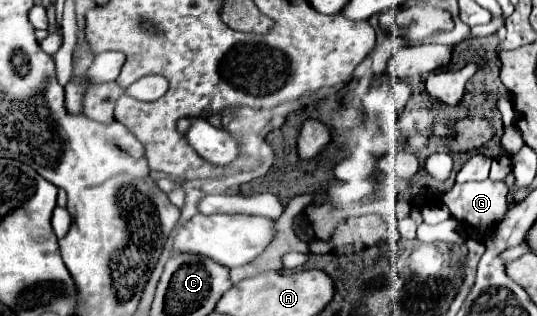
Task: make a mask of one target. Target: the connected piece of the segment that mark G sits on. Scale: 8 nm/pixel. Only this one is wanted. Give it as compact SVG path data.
M488 178L481 182L455 183L449 191L440 194L440 202L450 209L451 215L458 221L466 221L472 227L490 227L506 211L506 193L508 187L503 181Z

